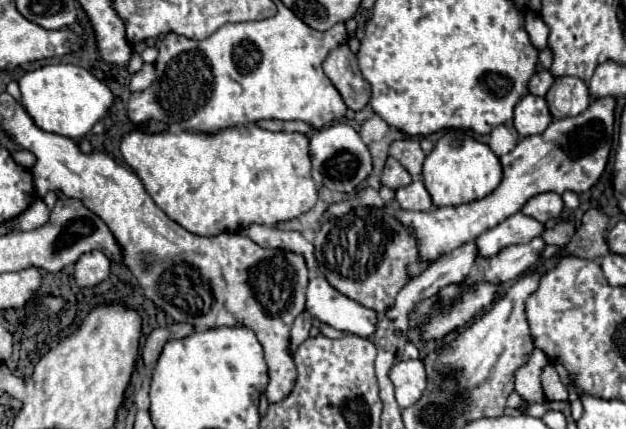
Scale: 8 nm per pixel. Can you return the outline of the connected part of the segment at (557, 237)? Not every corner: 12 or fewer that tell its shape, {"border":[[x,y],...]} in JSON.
{"border":[[557,223],[541,237],[547,245],[563,247],[575,231],[575,223]]}

